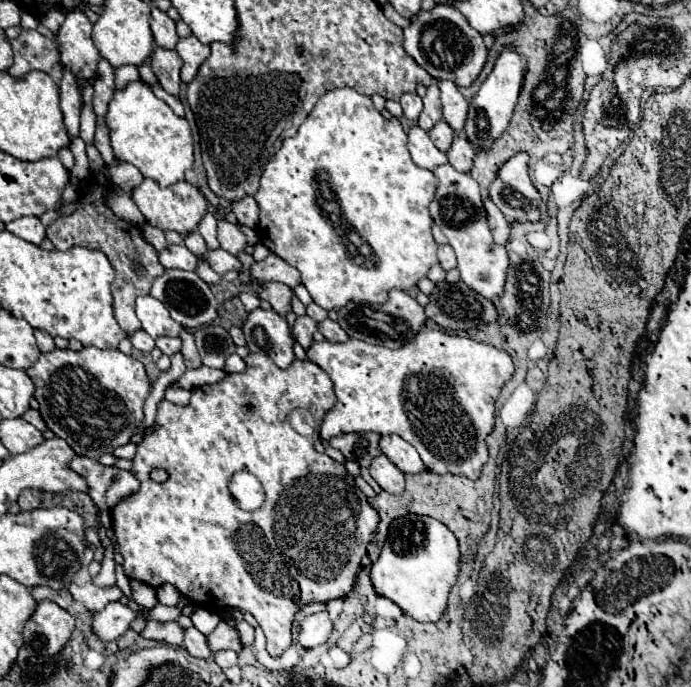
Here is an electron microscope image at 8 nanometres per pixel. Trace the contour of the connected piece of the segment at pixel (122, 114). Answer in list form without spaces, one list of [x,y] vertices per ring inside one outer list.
[[[133,81],[123,91],[115,91],[107,111],[107,125],[115,157],[133,163],[143,177],[155,179],[161,187],[183,181],[185,171],[193,167],[193,137],[187,119],[177,117],[143,81]]]

